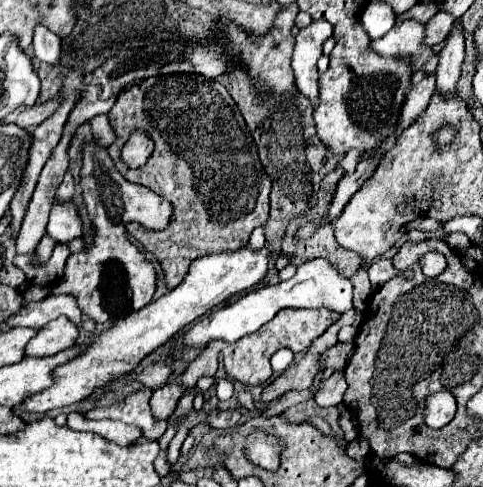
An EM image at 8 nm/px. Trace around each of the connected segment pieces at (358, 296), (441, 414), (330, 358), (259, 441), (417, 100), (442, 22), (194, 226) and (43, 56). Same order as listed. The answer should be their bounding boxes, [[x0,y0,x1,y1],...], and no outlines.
[[352,267,370,311],[424,391,456,427],[324,343,352,369],[244,431,282,471],[396,75,436,135],[424,11,454,47],[108,73,272,287],[34,27,62,65]]

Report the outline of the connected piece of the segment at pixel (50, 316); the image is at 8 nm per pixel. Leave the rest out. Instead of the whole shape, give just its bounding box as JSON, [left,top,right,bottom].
[4,295,82,329]

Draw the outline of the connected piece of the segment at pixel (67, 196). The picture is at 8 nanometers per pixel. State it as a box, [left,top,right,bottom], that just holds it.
[56,171,74,201]

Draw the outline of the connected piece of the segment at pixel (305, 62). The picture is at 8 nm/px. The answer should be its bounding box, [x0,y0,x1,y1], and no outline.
[292,20,332,101]

